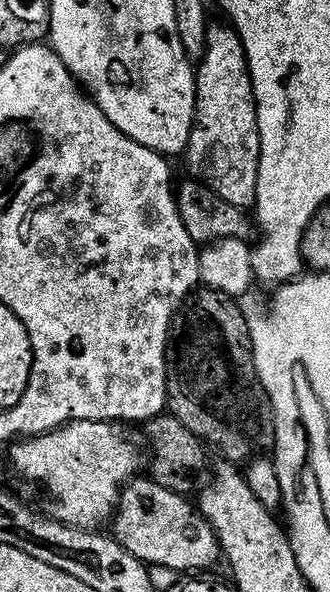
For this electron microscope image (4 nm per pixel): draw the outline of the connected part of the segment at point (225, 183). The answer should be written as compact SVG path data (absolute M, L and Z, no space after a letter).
M210 25L205 41L203 56L196 63L197 99L193 109L193 127L189 142L185 145L183 158L189 161L189 170L196 181L202 182L215 196L227 200L235 208L248 211L256 207L255 184L259 168L259 128L257 127L257 105L253 95L253 85L249 79L249 65L245 59L245 49L232 25Z

